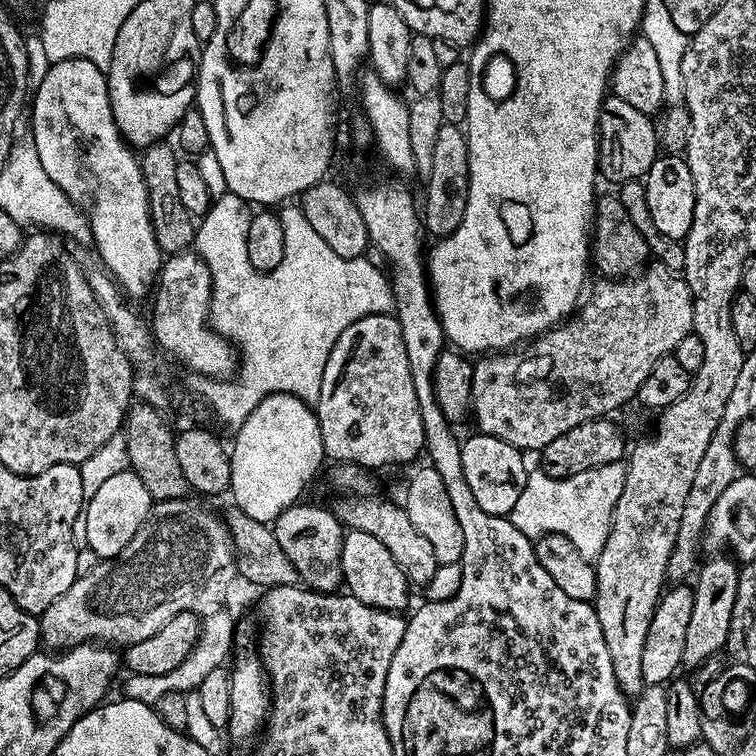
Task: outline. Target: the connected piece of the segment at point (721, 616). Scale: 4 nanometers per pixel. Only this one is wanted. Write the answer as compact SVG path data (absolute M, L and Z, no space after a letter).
M716 554L713 560L708 560L699 565L695 573L694 581L691 585L694 594L694 607L690 614L690 622L686 629L686 643L682 649L682 665L685 669L695 670L706 660L719 657L728 647L728 635L730 634L730 618L734 614L734 597L738 595L738 578L740 577L740 568L737 561L728 554Z

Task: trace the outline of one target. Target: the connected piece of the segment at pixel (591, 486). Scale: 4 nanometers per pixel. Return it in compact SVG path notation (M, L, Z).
M623 463L598 466L565 480L550 478L539 470L529 471L526 486L522 486L522 494L514 505L511 522L530 538L539 538L548 532L562 534L570 538L574 546L578 546L578 554L595 561L602 546L606 546L614 506L618 506L627 473L628 469Z

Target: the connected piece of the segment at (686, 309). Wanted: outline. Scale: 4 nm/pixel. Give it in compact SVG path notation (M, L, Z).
M652 262L643 270L618 280L609 280L607 278L599 281L601 284L587 293L586 299L579 305L578 314L568 317L562 324L557 324L555 328L544 332L541 336L535 337L527 345L528 348L524 352L524 357L519 356L519 351L505 350L495 354L484 354L473 363L472 366L472 391L470 393L470 416L476 419L476 424L481 433L485 436L497 436L506 442L510 442L510 446L521 450L539 450L550 446L550 442L554 442L554 438L558 438L558 434L566 434L566 430L574 430L574 426L582 426L582 422L590 422L591 420L599 420L612 414L615 408L623 406L627 400L630 402L636 400L636 392L642 386L642 382L646 382L646 374L650 374L650 370L654 370L654 362L658 362L658 358L670 356L675 353L678 342L682 342L682 338L686 338L692 332L692 295L690 294L690 286L684 281L683 275L671 272L666 266L662 266L659 262Z

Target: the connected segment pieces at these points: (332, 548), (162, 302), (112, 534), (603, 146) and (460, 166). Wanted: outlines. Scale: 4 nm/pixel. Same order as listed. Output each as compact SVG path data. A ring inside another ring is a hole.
M297 502L282 510L282 514L278 514L271 525L271 530L282 545L282 554L294 562L294 570L298 570L300 575L300 584L314 592L332 594L341 587L344 578L340 559L346 529L331 507L319 508L316 504L304 503Z
M195 251L178 252L169 255L163 261L158 283L154 289L156 301L152 304L152 320L150 316L150 330L154 340L161 344L172 356L177 356L186 367L196 376L210 376L213 378L228 378L237 371L238 353L229 341L223 340L212 329L208 319L208 307L212 301L212 279L206 262Z
M125 470L112 475L93 496L87 497L82 513L83 543L100 560L111 560L122 554L130 538L134 538L142 522L146 522L153 503L150 490L142 486L142 478L138 478L138 474Z
M608 94L600 107L600 117L596 127L598 154L596 162L601 177L613 180L616 186L628 180L643 181L648 175L650 166L658 155L658 128L653 117L642 114L642 110L634 110L630 102L622 102L622 98Z
M444 124L438 130L438 138L434 145L434 166L430 166L430 174L426 178L428 189L422 200L422 224L432 238L443 238L458 230L458 222L462 222L462 214L466 214L466 198L470 187L468 170L468 137L455 124Z

